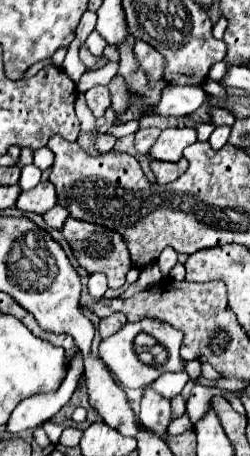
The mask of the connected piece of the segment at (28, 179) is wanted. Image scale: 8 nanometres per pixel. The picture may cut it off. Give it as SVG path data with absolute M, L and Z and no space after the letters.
M29 164L29 166L21 168L21 180L19 180L19 184L21 184L23 190L35 188L39 182L41 182L41 170L35 164Z

